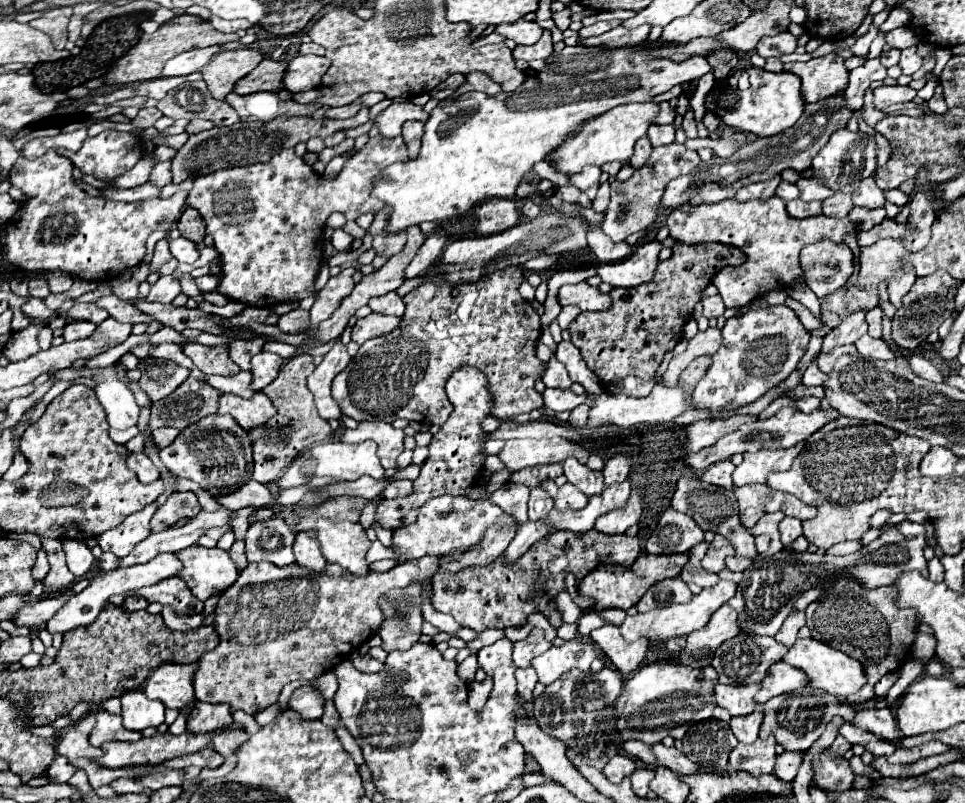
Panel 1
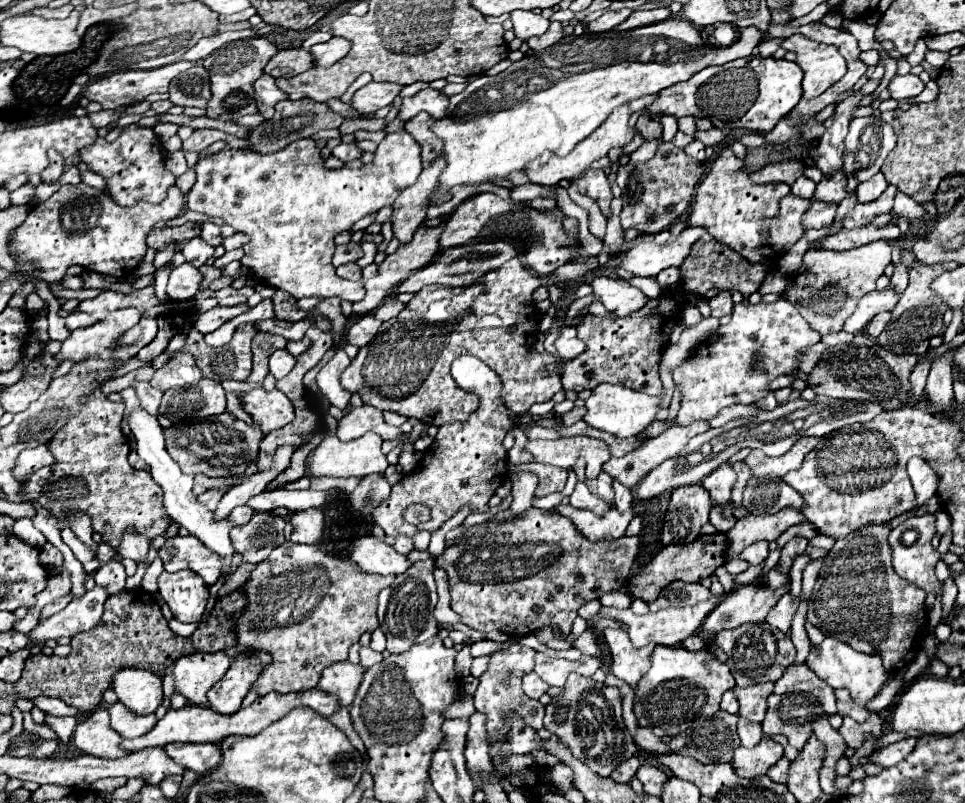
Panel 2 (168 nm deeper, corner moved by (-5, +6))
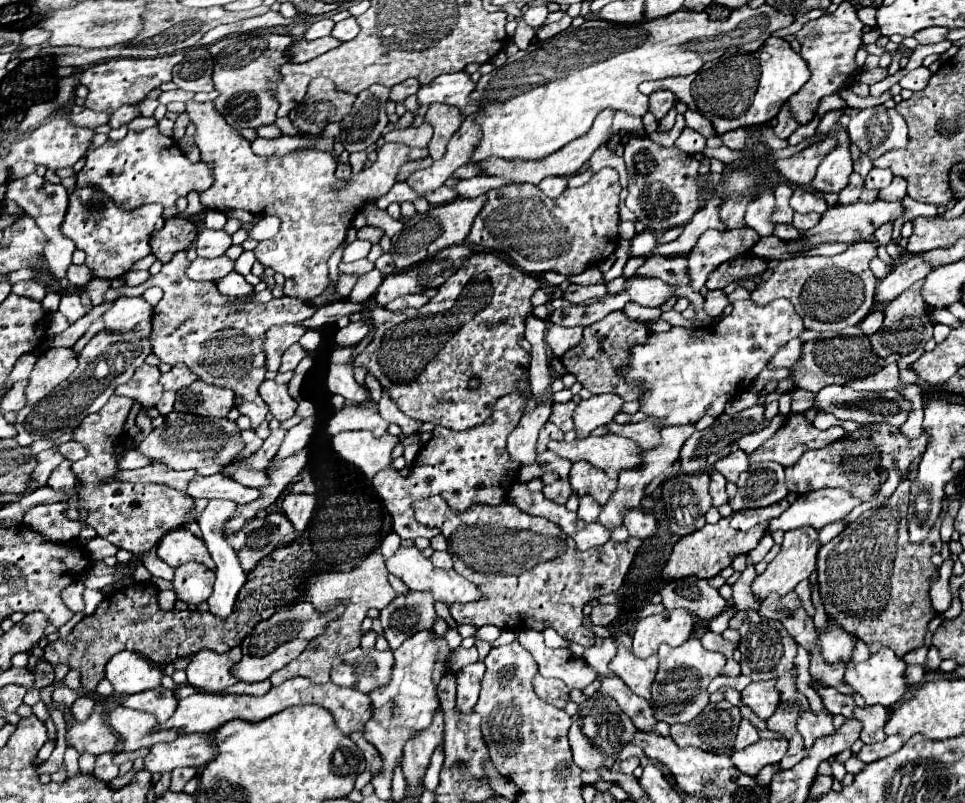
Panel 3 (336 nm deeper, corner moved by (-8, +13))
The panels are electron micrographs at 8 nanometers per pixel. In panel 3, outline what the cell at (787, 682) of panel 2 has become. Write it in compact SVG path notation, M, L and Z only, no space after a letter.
M814 685L816 687L816 691L820 693L820 697L822 697L822 701L824 701L824 707L830 711L830 713L834 713L834 715L844 715L846 719L852 719L854 717L854 699L850 697L850 695L844 695L844 693L838 693L836 689L832 689L832 687L818 687L818 685Z

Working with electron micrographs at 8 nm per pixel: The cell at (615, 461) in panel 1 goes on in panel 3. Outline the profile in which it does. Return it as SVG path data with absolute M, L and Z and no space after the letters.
M630 509L624 513L624 527L630 531L630 537L650 539L656 535L658 521L654 519L654 515L642 509Z

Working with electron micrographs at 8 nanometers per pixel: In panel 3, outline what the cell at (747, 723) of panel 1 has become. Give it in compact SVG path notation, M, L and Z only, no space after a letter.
M742 719L740 729L738 729L738 735L736 735L736 741L734 741L734 751L752 745L752 743L756 743L758 739L760 739L760 737L758 737L758 729L756 729L750 721Z

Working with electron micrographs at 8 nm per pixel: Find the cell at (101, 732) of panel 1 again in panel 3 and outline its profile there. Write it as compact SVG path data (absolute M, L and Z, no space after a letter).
M160 685L158 689L142 691L138 695L130 695L128 699L122 701L122 705L130 707L130 709L136 709L136 711L152 713L152 715L158 717L160 723L164 723L174 713L174 709L178 705L178 699L176 699L174 691Z

